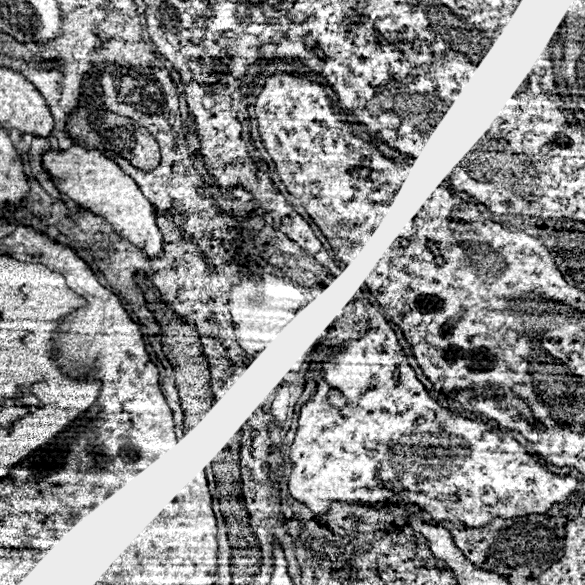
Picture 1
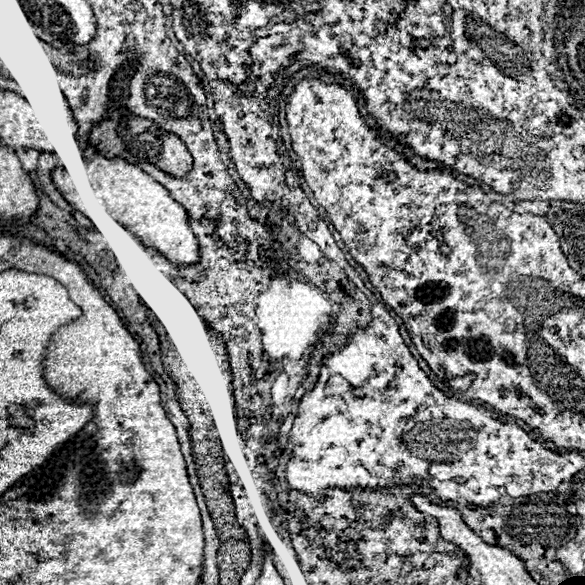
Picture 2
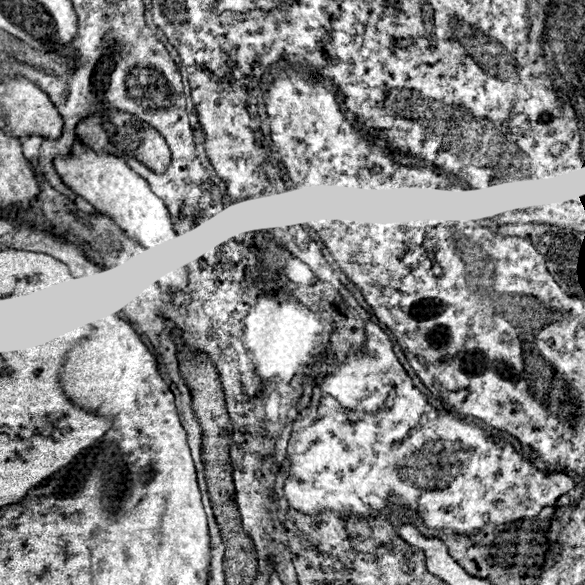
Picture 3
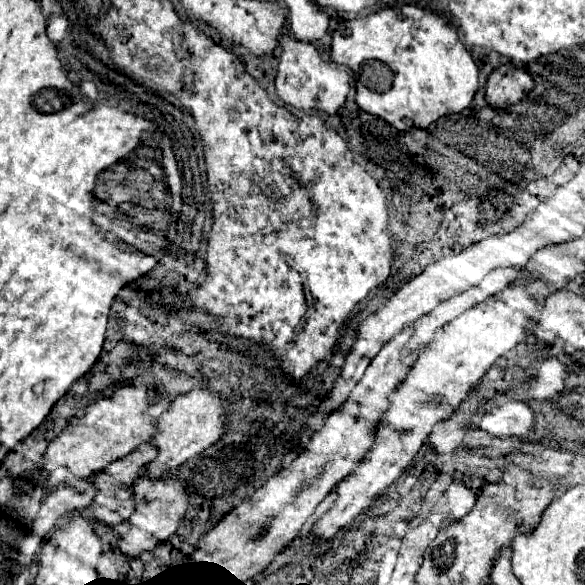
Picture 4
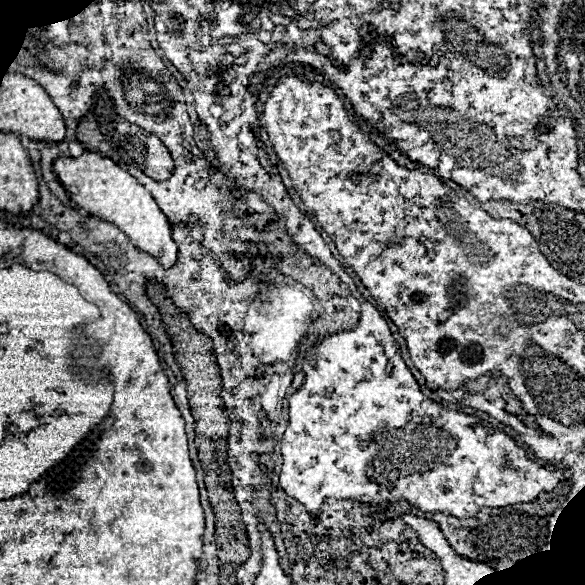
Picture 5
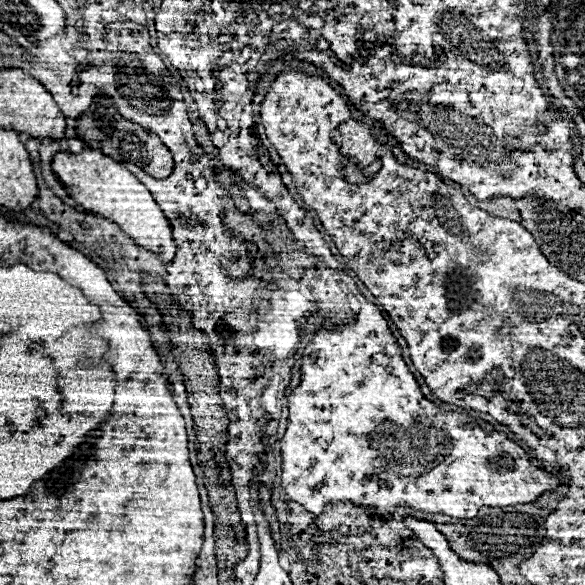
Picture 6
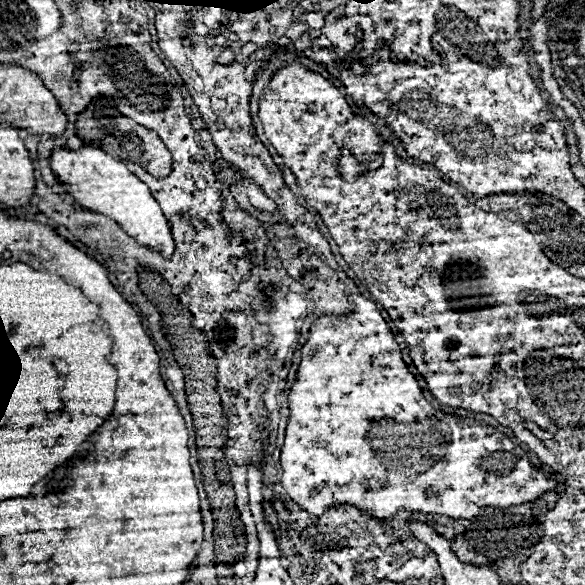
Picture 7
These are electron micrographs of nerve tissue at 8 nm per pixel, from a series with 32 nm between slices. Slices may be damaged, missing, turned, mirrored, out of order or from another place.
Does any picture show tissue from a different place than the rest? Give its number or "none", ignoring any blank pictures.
4

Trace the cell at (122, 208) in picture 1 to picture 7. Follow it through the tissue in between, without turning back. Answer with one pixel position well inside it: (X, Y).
(98, 182)

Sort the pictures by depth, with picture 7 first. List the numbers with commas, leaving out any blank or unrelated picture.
7, 6, 5, 1, 2, 3

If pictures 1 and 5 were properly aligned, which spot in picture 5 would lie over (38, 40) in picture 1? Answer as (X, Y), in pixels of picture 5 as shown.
(51, 51)

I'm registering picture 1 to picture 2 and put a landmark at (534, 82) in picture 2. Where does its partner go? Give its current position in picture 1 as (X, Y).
(535, 102)

